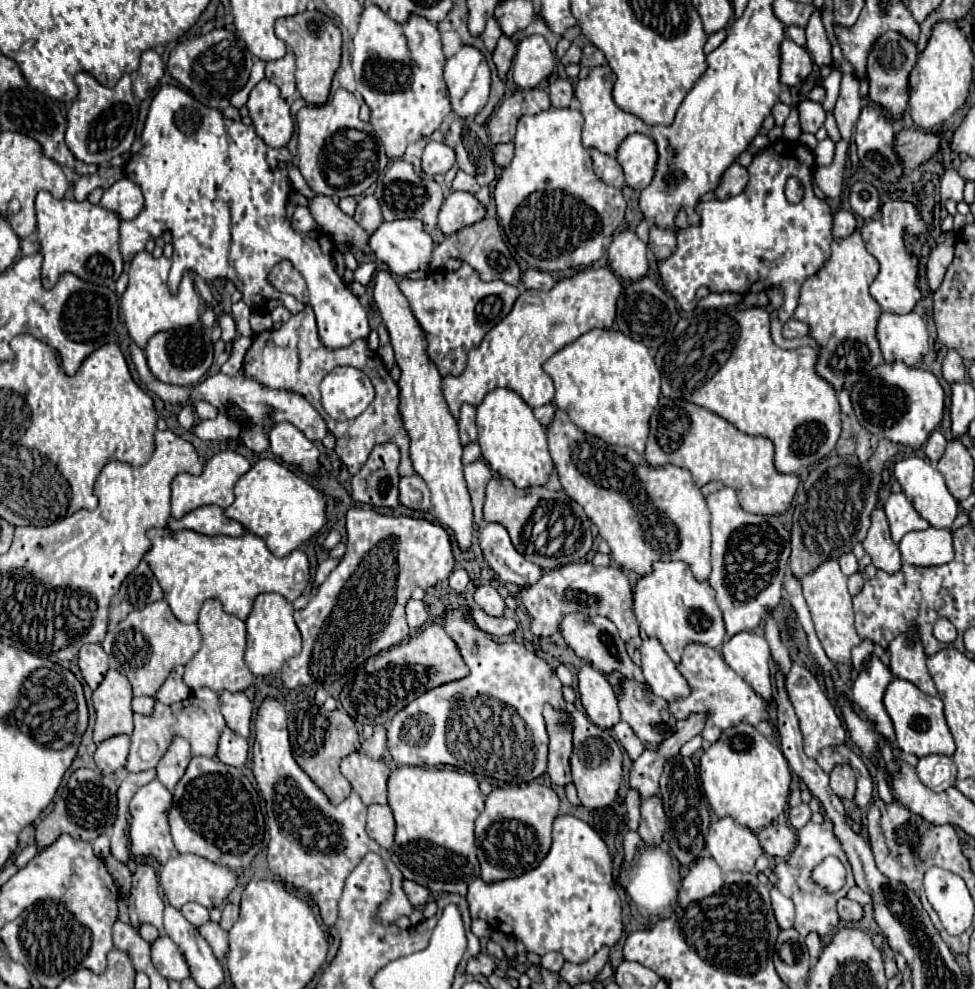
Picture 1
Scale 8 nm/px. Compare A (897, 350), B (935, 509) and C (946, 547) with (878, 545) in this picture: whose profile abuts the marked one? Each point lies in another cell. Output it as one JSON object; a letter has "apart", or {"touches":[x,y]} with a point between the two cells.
{"A":"apart","B":"apart","C":{"touches":[900,553]}}

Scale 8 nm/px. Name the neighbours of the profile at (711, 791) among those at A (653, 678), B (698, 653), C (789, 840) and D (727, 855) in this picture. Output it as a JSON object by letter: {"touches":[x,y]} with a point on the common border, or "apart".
{"A":"apart","B":{"touches":[730,727]},"C":{"touches":[767,826]},"D":{"touches":[737,822]}}

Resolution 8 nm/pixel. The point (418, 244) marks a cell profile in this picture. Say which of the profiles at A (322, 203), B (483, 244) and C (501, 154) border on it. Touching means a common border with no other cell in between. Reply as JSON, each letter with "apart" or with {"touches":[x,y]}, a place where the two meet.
{"A":{"touches":[370,244]},"B":{"touches":[431,257]},"C":"apart"}

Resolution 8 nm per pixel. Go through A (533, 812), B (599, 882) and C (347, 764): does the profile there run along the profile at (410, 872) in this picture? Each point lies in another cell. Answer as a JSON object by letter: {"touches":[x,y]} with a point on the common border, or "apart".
{"A":{"touches":[474,839]},"B":{"touches":[469,884]},"C":{"touches":[387,785]}}

